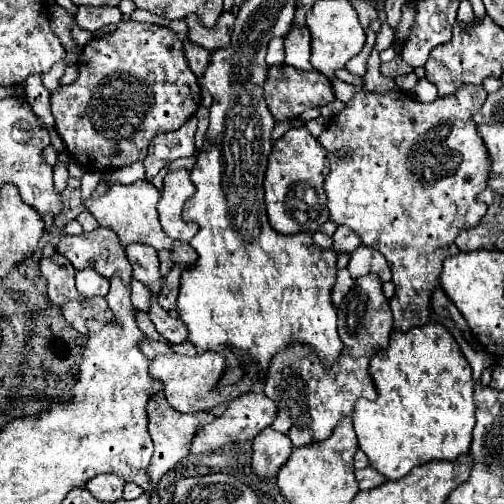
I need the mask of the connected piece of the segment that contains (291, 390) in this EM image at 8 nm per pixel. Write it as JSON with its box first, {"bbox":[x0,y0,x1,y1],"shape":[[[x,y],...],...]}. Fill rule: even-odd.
{"bbox":[264,274,392,446],"shape":[[[376,274],[358,278],[338,306],[338,330],[344,348],[330,370],[318,362],[318,354],[314,354],[310,346],[290,346],[290,350],[282,350],[282,354],[276,354],[274,362],[270,362],[264,394],[278,406],[278,418],[272,428],[286,434],[294,446],[320,442],[332,434],[334,426],[344,416],[352,416],[358,398],[376,400],[374,382],[368,374],[368,360],[372,354],[388,346],[392,326],[390,306],[382,292],[380,278],[376,278]]]}

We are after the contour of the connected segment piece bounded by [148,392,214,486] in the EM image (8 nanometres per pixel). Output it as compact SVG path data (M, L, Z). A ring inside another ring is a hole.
M156 392L150 400L148 400L148 418L150 418L150 424L148 424L148 432L152 436L152 442L154 442L154 454L152 454L152 460L150 460L150 480L152 484L156 486L158 480L176 466L176 462L180 462L188 452L190 452L190 442L194 438L194 434L204 428L206 424L214 422L214 416L210 412L198 412L198 414L182 414L178 410L174 410L172 406L168 406L166 398L162 392Z

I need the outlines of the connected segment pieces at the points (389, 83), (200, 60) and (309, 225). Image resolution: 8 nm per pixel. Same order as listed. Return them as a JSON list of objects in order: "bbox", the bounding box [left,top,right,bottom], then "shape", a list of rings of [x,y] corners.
[{"bbox":[364,48,398,92],"shape":[[[374,48],[372,54],[368,56],[368,70],[366,70],[366,76],[364,76],[364,78],[366,78],[364,88],[366,88],[368,92],[386,92],[386,90],[396,90],[396,88],[398,88],[396,82],[394,82],[392,78],[382,76],[378,54],[380,54],[380,52]]]},{"bbox":[184,38,210,78],"shape":[[[190,38],[184,40],[184,50],[186,50],[186,60],[188,60],[192,72],[200,78],[204,74],[204,66],[208,66],[208,62],[210,62],[210,52],[202,50],[200,46],[194,46],[194,42],[190,42]]]},{"bbox":[264,126,328,234],"shape":[[[292,126],[280,140],[274,142],[264,178],[266,212],[274,230],[282,234],[320,230],[320,226],[328,220],[326,194],[322,188],[326,172],[328,152],[304,126]]]}]

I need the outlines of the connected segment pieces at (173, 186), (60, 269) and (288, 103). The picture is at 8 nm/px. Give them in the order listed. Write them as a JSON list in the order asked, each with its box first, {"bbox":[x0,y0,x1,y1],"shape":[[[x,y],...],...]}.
[{"bbox":[158,170,198,242],"shape":[[[168,170],[168,174],[164,176],[164,190],[162,190],[162,198],[158,204],[158,212],[160,212],[162,228],[172,240],[190,242],[190,238],[198,232],[198,224],[184,224],[184,220],[180,218],[182,206],[190,198],[190,194],[194,194],[190,172]]]},{"bbox":[40,252,82,306],"shape":[[[56,252],[52,258],[42,258],[40,272],[46,278],[46,294],[52,304],[62,306],[68,300],[82,300],[74,284],[76,270],[62,254]]]},{"bbox":[264,64,334,122],"shape":[[[278,64],[278,66],[270,66],[268,70],[268,80],[264,84],[264,98],[274,120],[282,122],[282,120],[294,120],[300,112],[308,108],[320,108],[324,104],[334,102],[334,92],[330,78],[326,78],[322,72],[318,70],[306,72],[288,64]]]}]

